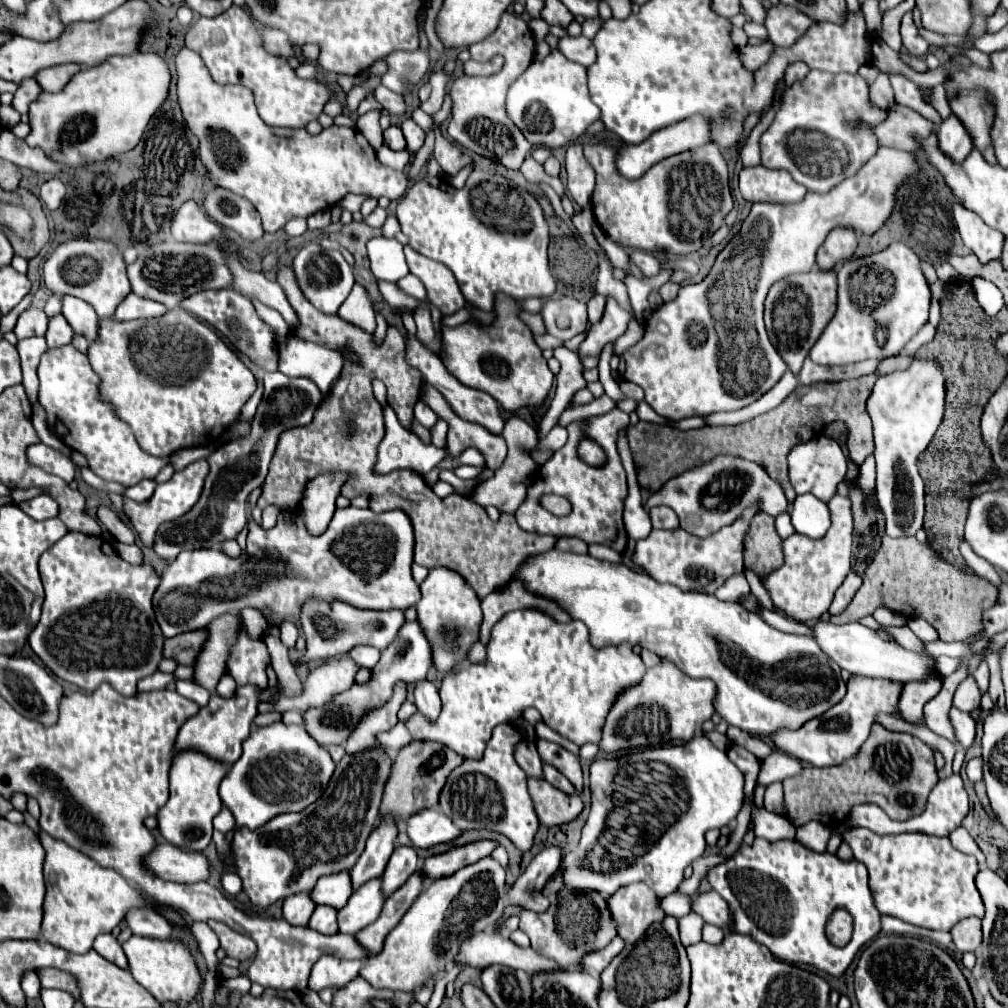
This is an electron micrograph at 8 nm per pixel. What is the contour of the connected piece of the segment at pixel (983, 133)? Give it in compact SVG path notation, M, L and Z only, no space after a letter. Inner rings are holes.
M983 91L961 93L955 99L951 99L949 105L973 137L973 147L985 157L985 161L997 163L989 137L989 125L993 123L993 107L989 103L989 97Z

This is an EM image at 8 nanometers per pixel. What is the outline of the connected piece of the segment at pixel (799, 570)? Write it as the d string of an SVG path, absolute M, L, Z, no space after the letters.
M835 495L829 501L829 509L831 509L831 527L827 535L817 541L799 533L785 539L783 541L785 563L765 579L765 587L775 607L781 609L785 617L791 617L799 623L809 623L821 617L829 609L837 587L851 571L851 543L853 543L851 501Z

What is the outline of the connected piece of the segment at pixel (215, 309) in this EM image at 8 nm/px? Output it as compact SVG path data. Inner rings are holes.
M213 289L213 291L201 291L195 293L193 297L187 297L181 307L203 319L205 323L213 325L221 335L225 335L241 353L245 353L247 357L251 357L253 363L257 363L263 371L277 371L277 347L275 347L275 335L271 331L271 327L267 327L261 319L257 325L257 317L255 317L255 309L253 303L243 297L241 293L233 291L233 289Z

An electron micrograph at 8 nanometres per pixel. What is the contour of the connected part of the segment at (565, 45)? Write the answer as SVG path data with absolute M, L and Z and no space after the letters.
M569 35L561 37L561 41L559 41L559 51L561 51L567 59L571 59L571 61L575 61L575 63L581 63L583 67L589 67L589 65L595 61L593 41L587 39L587 37L583 37L583 35L579 35L579 37L569 37Z

